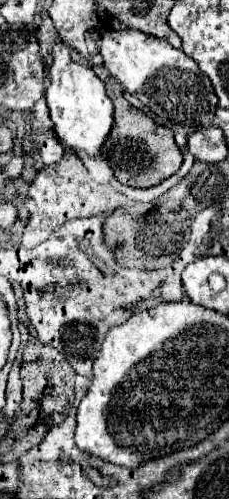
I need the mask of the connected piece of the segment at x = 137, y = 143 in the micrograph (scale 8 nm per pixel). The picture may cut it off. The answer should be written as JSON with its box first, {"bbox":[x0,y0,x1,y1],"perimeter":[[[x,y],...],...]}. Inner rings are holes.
{"bbox":[94,65,182,187],"perimeter":[[[104,65],[94,67],[94,73],[106,83],[106,95],[114,103],[114,129],[110,131],[106,145],[102,145],[102,157],[114,169],[116,179],[128,187],[154,187],[174,175],[182,165],[182,153],[174,143],[172,131],[168,127],[156,125],[148,115],[130,107],[122,97],[122,87],[118,81],[114,81],[114,77],[110,77]]]}

